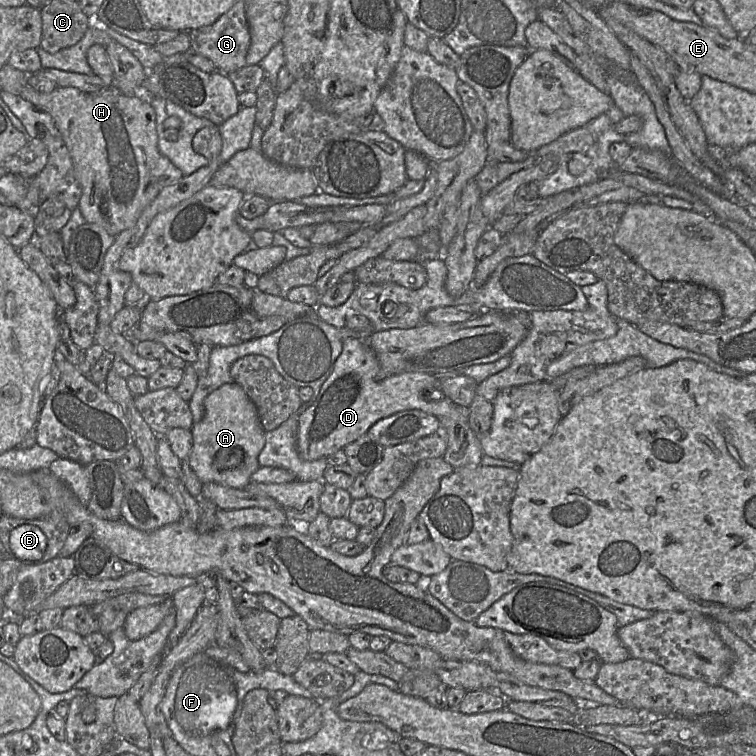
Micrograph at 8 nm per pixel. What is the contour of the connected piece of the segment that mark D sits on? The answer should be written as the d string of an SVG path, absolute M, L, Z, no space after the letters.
M346 338L342 352L335 361L333 371L321 386L315 398L304 404L309 406L300 415L298 422L297 449L304 460L327 458L346 445L365 435L377 421L405 410L421 410L436 416L448 432L447 448L443 459L455 469L477 466L484 456L479 436L469 424L469 410L446 397L441 389L440 378L423 372L405 372L380 378L381 367L373 350L364 340Z

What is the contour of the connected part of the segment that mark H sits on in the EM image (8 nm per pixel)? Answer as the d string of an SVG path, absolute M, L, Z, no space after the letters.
M29 84L21 89L20 96L53 117L68 148L75 175L81 185L82 195L78 209L86 222L103 227L114 237L133 227L143 209L161 190L178 183L184 176L158 149L156 117L149 97L128 96L118 90L84 92L72 87L57 87L51 93L42 93L34 90Z

